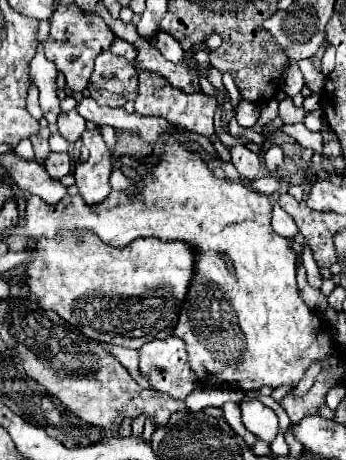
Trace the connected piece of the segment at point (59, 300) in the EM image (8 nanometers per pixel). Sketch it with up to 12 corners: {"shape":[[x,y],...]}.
{"shape":[[42,240],[24,276],[44,310],[104,344],[172,334],[188,242]]}

